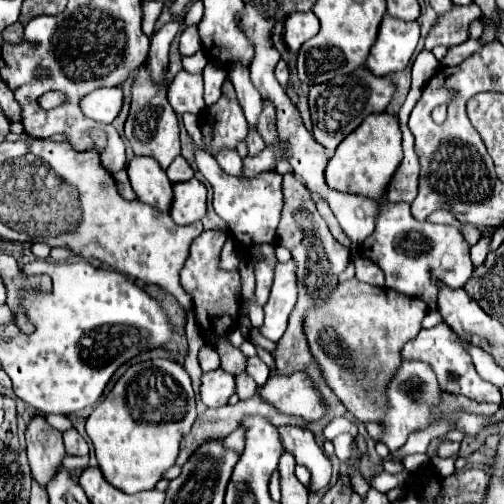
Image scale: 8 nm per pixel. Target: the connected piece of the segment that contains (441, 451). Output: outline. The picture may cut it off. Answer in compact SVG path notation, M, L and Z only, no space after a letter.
M442 440L440 444L438 444L438 452L436 452L436 456L440 456L440 458L450 458L450 456L454 456L456 454L456 450L460 448L460 444L458 442L450 442L450 440Z

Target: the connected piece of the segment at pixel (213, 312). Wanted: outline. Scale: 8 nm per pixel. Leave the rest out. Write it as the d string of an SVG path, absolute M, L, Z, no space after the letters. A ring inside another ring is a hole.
M206 230L202 232L190 246L190 256L180 272L184 290L192 296L196 306L196 320L200 326L200 332L214 340L216 352L220 354L222 368L230 374L240 374L246 366L246 356L236 350L232 344L228 344L228 330L238 322L238 310L240 310L240 274L238 272L224 272L220 270L220 250L226 242L228 234L222 230Z

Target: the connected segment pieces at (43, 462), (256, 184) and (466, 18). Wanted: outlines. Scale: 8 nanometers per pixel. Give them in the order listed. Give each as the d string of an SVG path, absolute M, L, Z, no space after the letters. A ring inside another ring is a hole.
M36 412L28 422L26 452L32 476L42 486L46 486L48 480L56 474L56 470L62 466L62 458L66 456L66 452L64 452L62 432L54 430L40 412Z
M196 150L196 164L202 176L210 182L213 190L213 208L228 224L230 234L236 238L240 248L254 258L254 274L256 274L256 302L264 306L270 294L270 286L274 282L274 266L276 266L276 226L280 222L282 210L282 176L278 172L262 172L250 180L236 178L220 170L214 156L208 152Z
M476 4L468 6L454 6L448 14L438 16L436 24L432 26L428 38L426 38L426 50L432 50L434 46L458 46L468 40L468 26L472 20L480 18L482 12Z

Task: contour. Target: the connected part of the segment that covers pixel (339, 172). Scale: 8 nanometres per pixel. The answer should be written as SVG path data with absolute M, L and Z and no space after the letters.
M386 112L372 114L364 118L364 122L344 138L344 142L336 148L334 156L326 166L326 184L332 190L366 196L370 200L382 200L384 190L388 188L388 180L402 162L402 134L398 126L398 118Z

